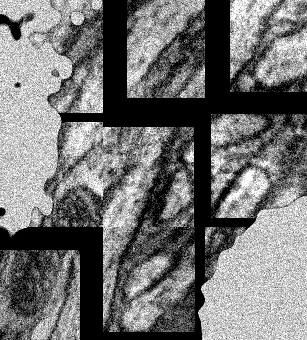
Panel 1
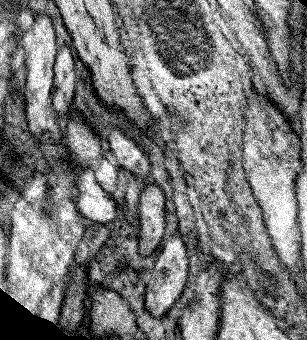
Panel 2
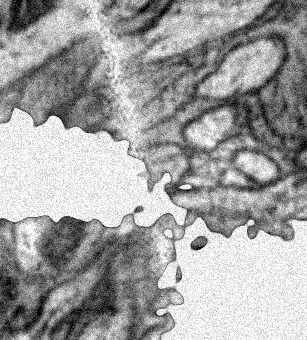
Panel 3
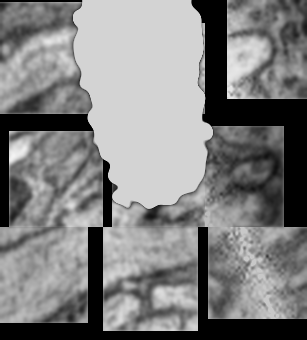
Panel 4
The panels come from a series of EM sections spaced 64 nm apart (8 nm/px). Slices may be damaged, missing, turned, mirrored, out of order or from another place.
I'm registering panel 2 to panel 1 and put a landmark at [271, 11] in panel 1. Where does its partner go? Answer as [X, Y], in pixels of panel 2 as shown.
[210, 297]

